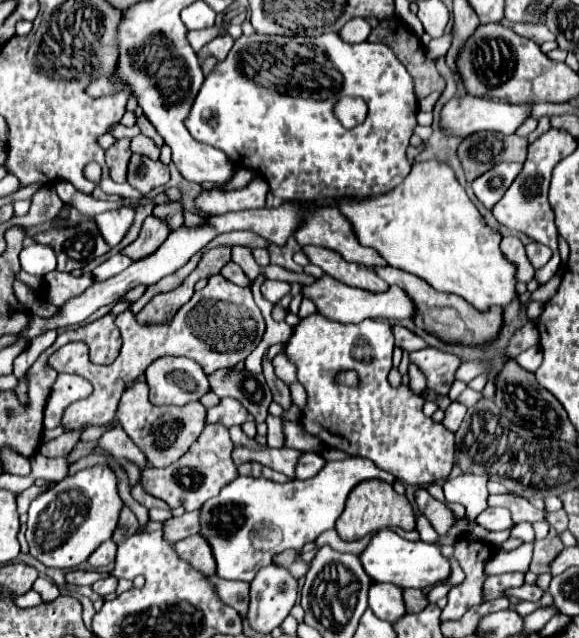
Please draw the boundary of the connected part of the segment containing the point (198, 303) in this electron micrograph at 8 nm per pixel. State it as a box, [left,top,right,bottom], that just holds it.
[50,275,264,431]

